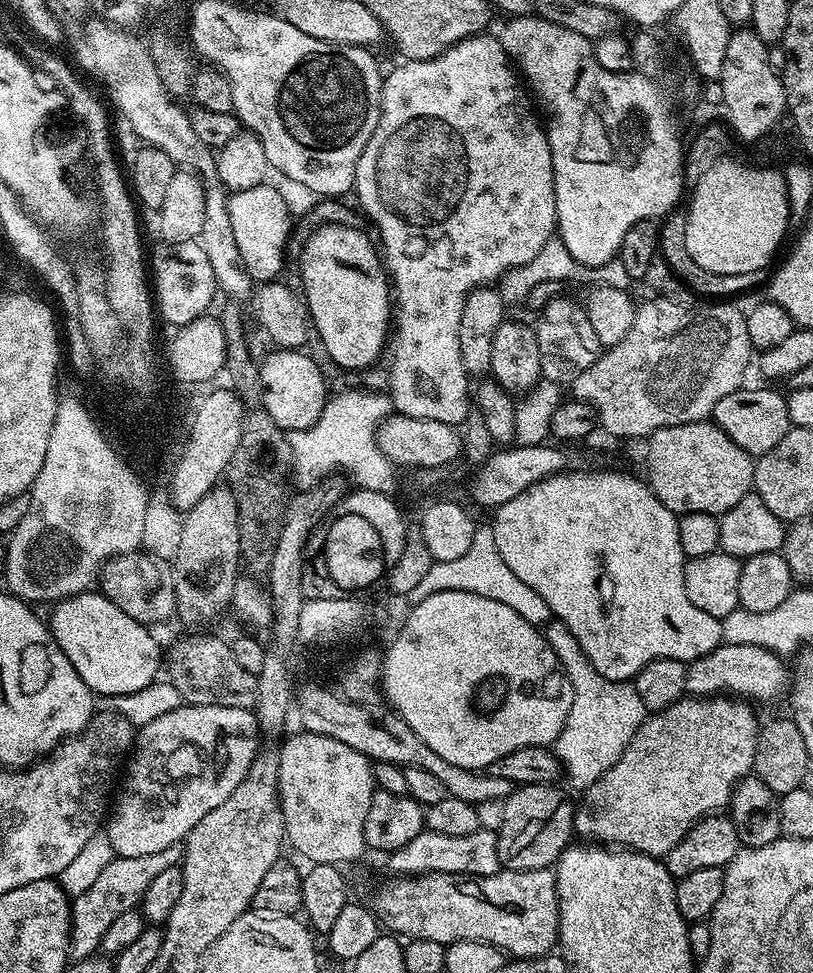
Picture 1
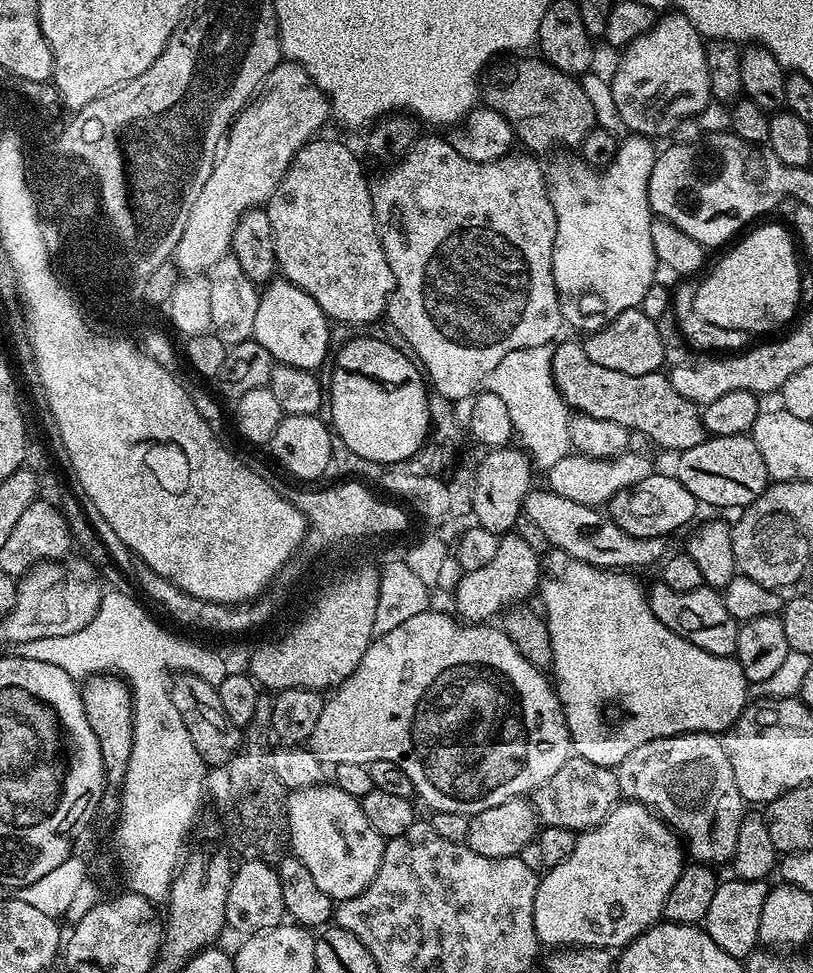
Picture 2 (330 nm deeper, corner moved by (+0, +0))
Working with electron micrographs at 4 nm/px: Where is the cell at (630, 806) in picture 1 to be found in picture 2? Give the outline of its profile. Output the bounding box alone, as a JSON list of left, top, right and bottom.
[534,802,686,950]

